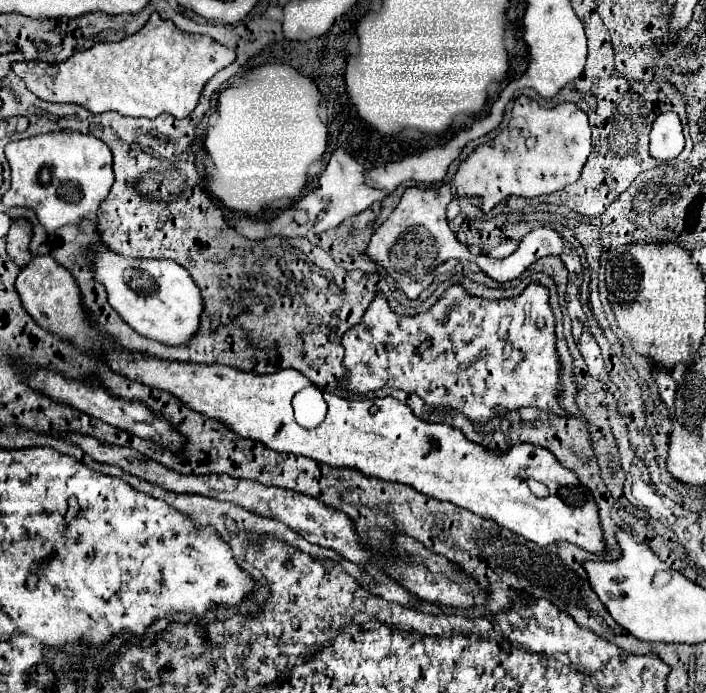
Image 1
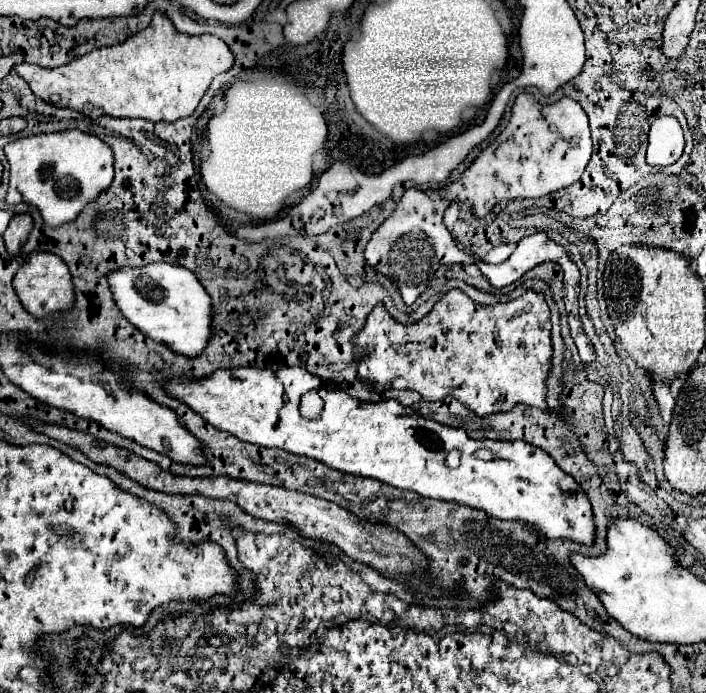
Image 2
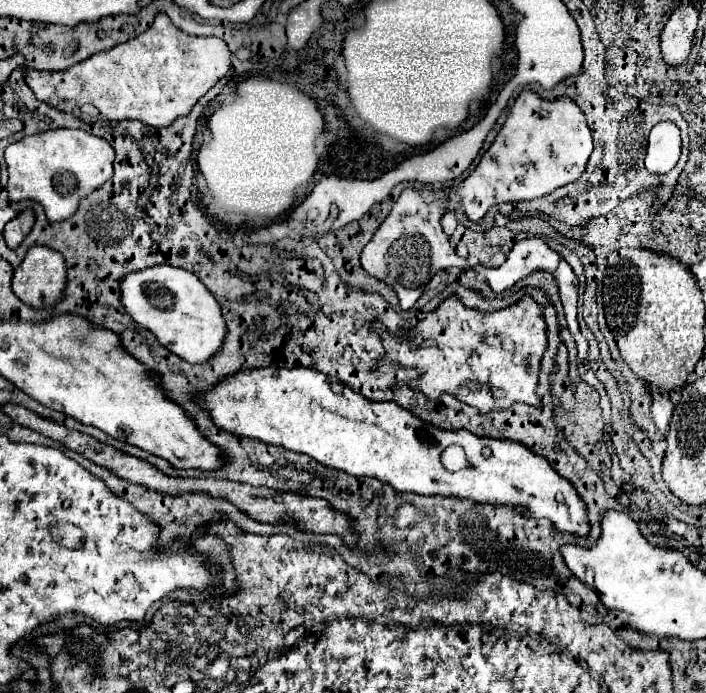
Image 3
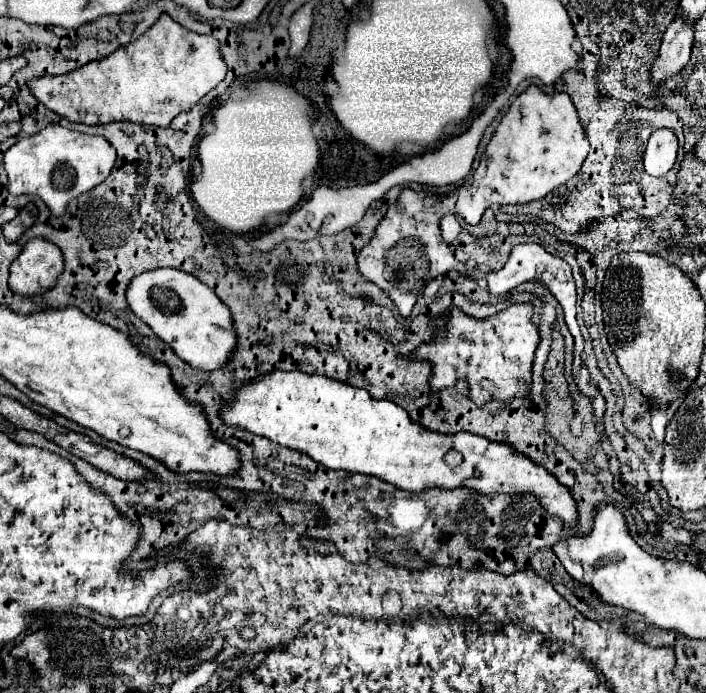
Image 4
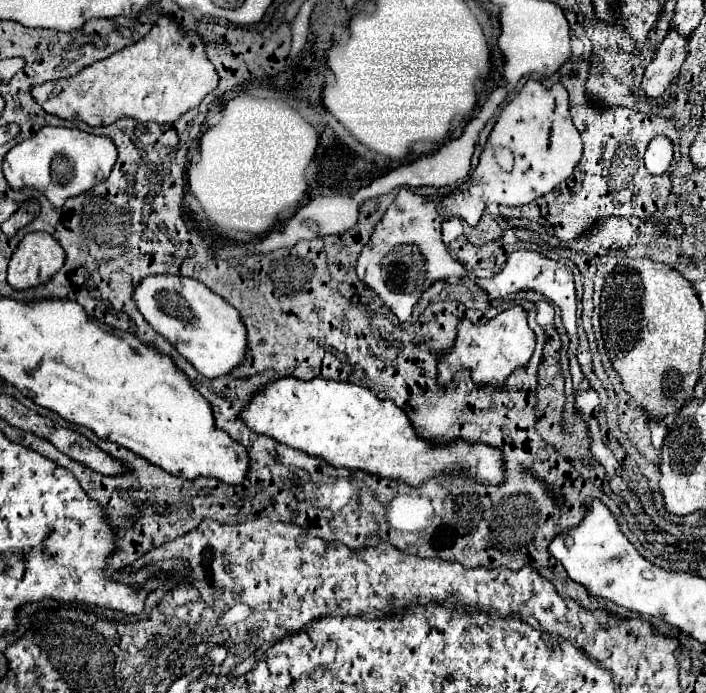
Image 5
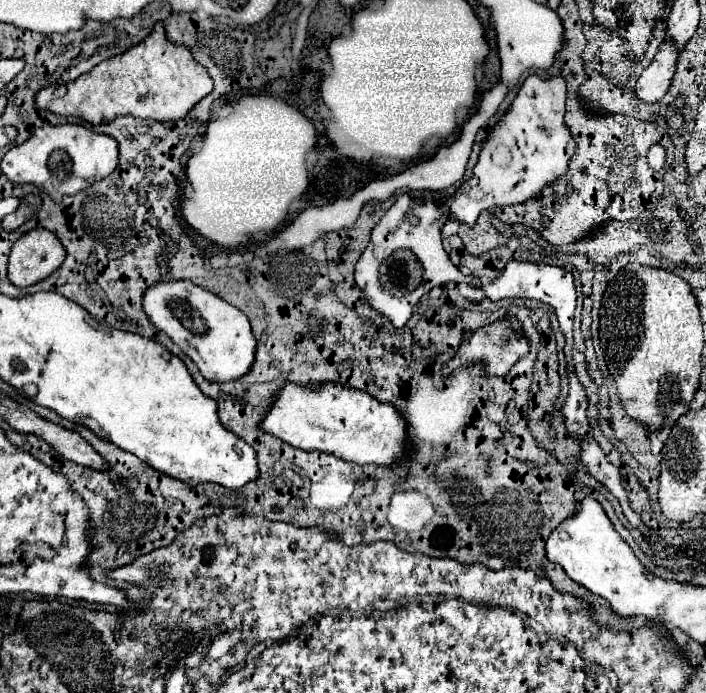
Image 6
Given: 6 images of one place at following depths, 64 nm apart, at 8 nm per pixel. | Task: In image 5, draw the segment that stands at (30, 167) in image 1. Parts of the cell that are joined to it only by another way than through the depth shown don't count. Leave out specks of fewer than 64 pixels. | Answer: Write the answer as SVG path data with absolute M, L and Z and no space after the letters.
M44 126L32 138L22 140L4 156L2 172L14 190L24 186L40 190L56 208L64 204L66 198L78 196L102 180L106 180L116 164L118 152L110 138L94 136L78 128L54 128Z

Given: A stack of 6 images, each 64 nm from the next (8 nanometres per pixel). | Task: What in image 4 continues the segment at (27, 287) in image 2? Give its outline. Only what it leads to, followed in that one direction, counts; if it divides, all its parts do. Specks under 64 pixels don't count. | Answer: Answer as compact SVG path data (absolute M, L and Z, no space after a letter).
M32 238L10 266L10 290L20 296L34 296L50 290L64 270L62 250L44 238Z

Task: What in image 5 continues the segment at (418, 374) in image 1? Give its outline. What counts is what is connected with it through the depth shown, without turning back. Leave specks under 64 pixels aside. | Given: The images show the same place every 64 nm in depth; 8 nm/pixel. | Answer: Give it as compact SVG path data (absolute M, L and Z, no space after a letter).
M512 306L504 312L500 312L496 318L492 318L484 326L470 324L468 320L462 320L458 324L458 338L454 342L454 350L440 358L438 362L438 382L444 386L452 382L452 376L460 368L472 370L472 380L476 384L496 384L502 386L504 380L520 366L526 366L534 352L534 332L528 328L526 312L520 306Z

